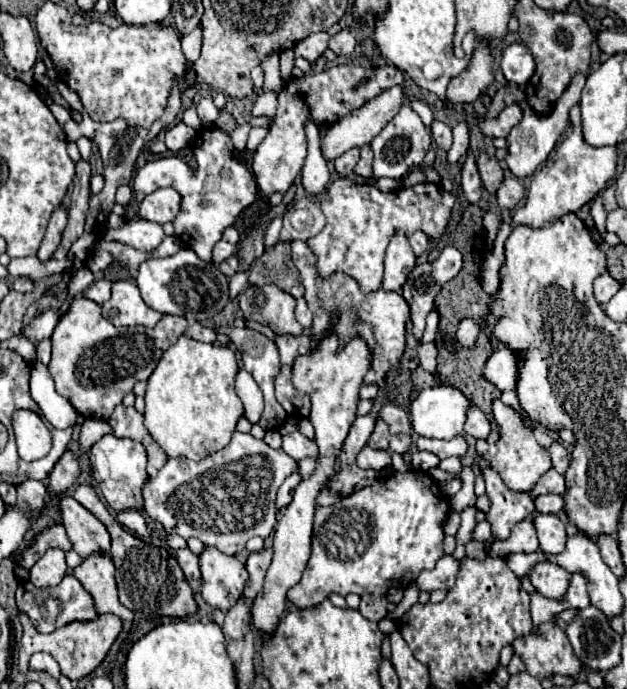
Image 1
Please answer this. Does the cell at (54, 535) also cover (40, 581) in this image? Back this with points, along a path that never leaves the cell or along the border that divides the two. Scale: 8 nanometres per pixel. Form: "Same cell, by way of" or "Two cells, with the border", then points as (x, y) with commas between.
Two cells, with the border (29, 571), (47, 550), (61, 549), (66, 553)

